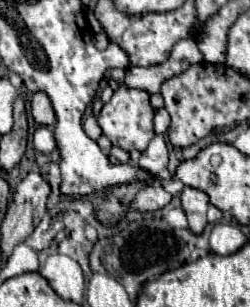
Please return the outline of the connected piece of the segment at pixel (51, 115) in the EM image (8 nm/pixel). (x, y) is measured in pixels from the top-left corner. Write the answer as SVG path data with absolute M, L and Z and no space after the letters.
M37 92L33 96L33 100L31 100L31 114L33 114L37 124L47 124L47 126L55 124L55 110L51 106L51 100L43 92Z

